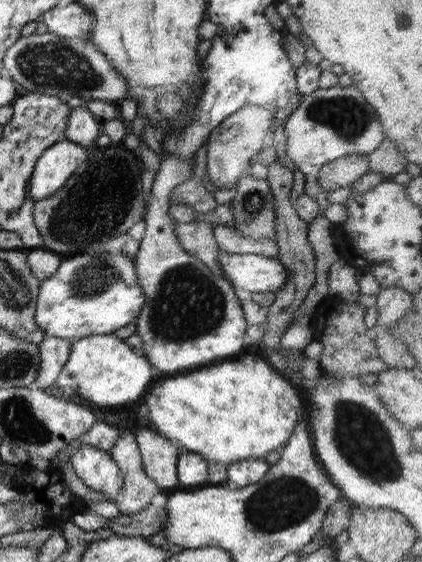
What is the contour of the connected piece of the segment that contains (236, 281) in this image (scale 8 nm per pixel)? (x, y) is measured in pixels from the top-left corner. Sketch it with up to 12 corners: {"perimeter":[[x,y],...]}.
{"perimeter":[[220,251],[236,291],[274,293],[287,279],[277,258]]}

